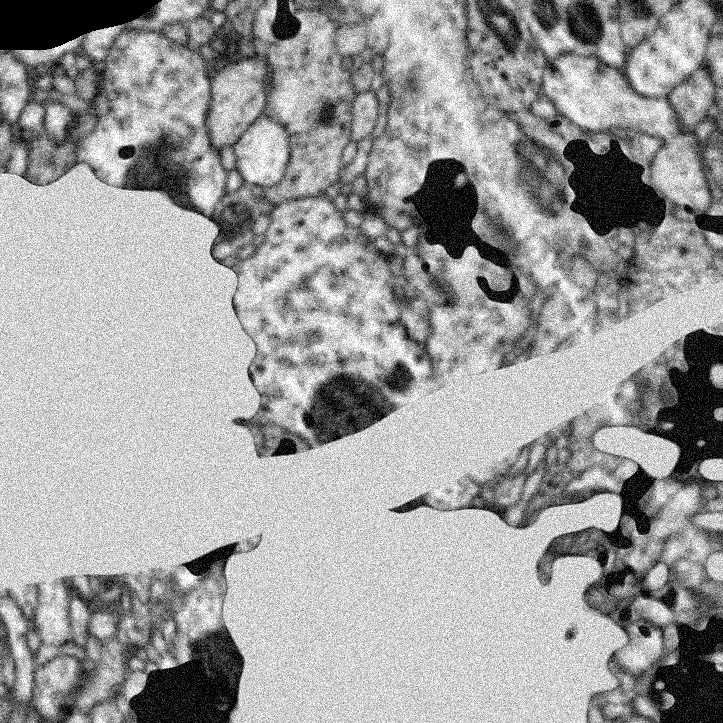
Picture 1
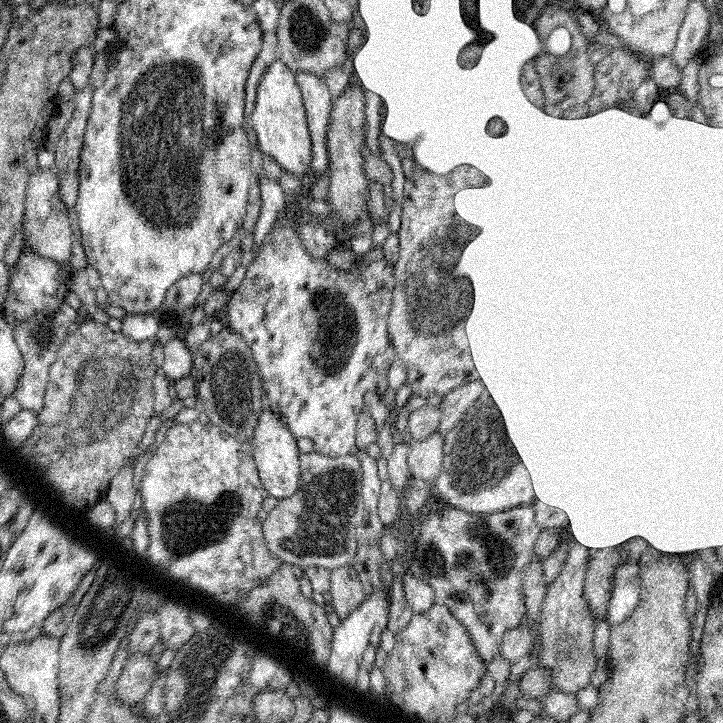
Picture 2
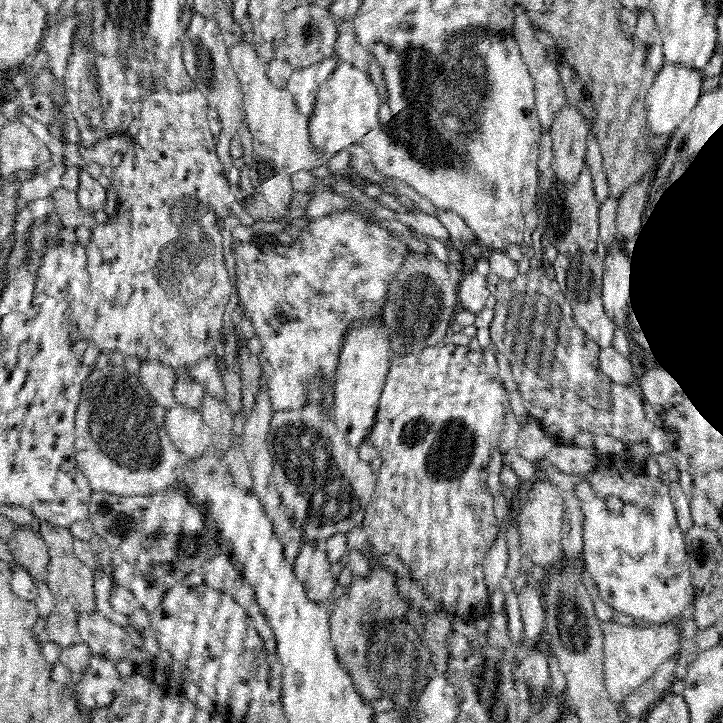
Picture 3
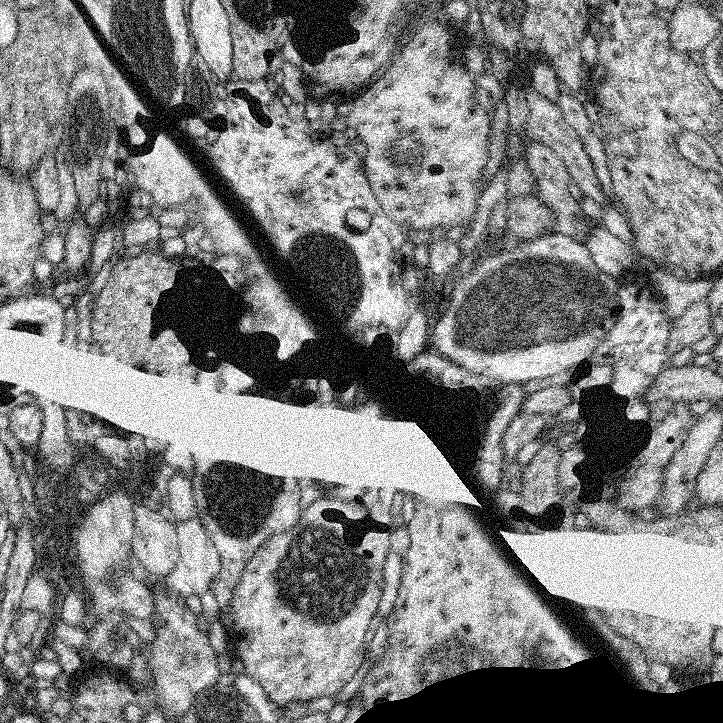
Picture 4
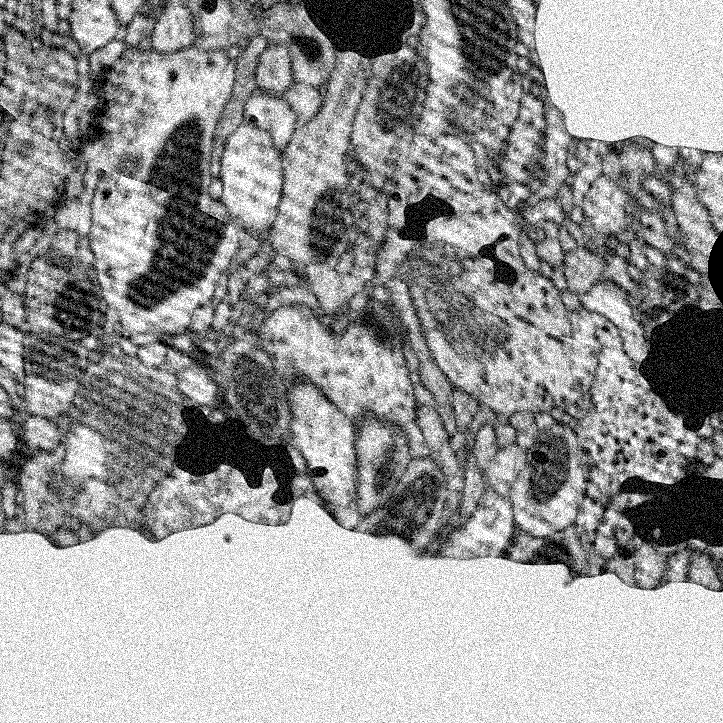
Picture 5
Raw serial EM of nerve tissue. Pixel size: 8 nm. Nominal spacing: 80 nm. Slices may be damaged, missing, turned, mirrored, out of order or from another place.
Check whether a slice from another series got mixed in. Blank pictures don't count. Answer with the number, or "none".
none

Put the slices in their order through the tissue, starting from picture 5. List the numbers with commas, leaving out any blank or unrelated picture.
5, 3, 2, 4, 1

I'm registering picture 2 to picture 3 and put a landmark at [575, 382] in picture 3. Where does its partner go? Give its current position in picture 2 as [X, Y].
[71, 437]

